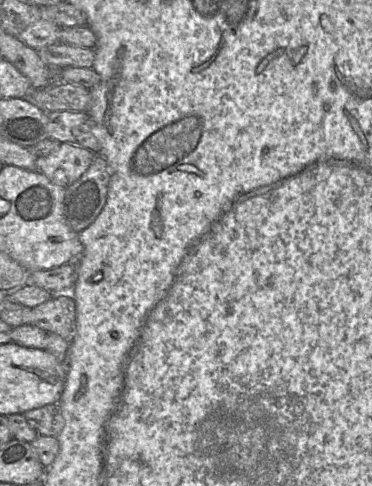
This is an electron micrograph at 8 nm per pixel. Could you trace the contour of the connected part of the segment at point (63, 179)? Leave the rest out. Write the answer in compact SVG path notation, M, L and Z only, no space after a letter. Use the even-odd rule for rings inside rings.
M63 142L51 154L37 158L36 170L66 188L87 171L95 156L96 153L84 147Z

